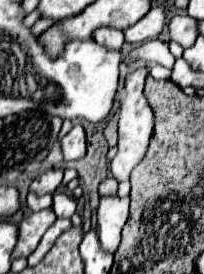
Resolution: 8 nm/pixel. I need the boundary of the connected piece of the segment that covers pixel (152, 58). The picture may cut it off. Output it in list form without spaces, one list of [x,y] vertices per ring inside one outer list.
[[[154,39],[154,41],[146,41],[142,43],[140,47],[136,47],[128,59],[144,59],[144,61],[150,61],[150,63],[158,63],[158,65],[164,65],[166,69],[172,69],[174,67],[174,55],[170,53],[168,49],[168,43],[162,43],[160,39]]]

